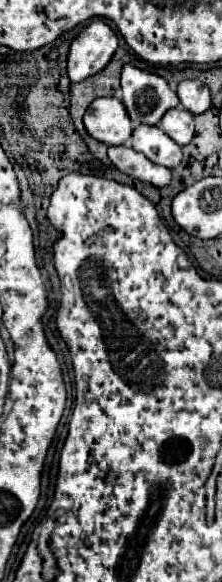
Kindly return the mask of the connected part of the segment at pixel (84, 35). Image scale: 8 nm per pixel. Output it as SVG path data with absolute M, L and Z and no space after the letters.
M101 19L89 23L71 43L67 73L71 83L79 83L95 73L99 73L117 49L115 31Z

